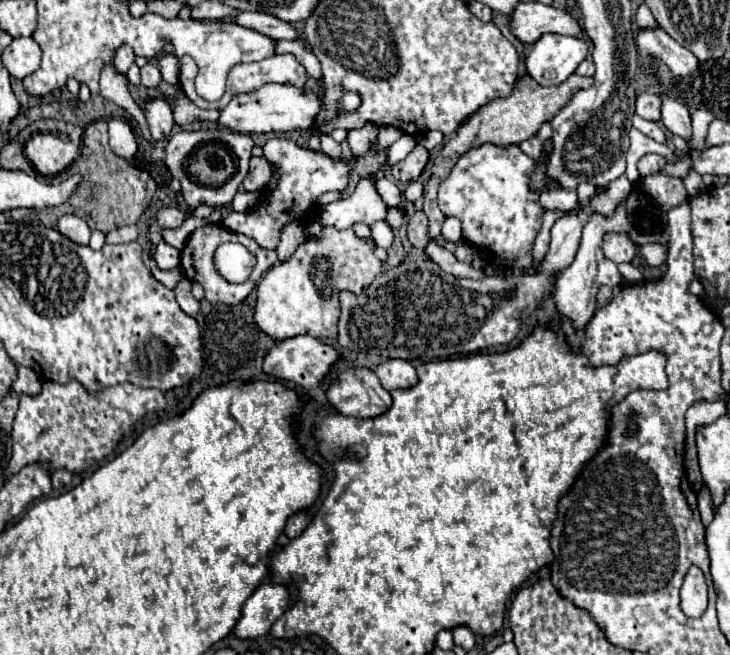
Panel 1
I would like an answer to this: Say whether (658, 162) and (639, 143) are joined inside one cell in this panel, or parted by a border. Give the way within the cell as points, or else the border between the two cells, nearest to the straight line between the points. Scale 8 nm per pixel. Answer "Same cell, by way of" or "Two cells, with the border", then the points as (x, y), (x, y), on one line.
Two cells, with the border (640, 178), (637, 169), (637, 163), (638, 160), (642, 158), (642, 156), (651, 153), (661, 154), (662, 156), (665, 156), (667, 163)

